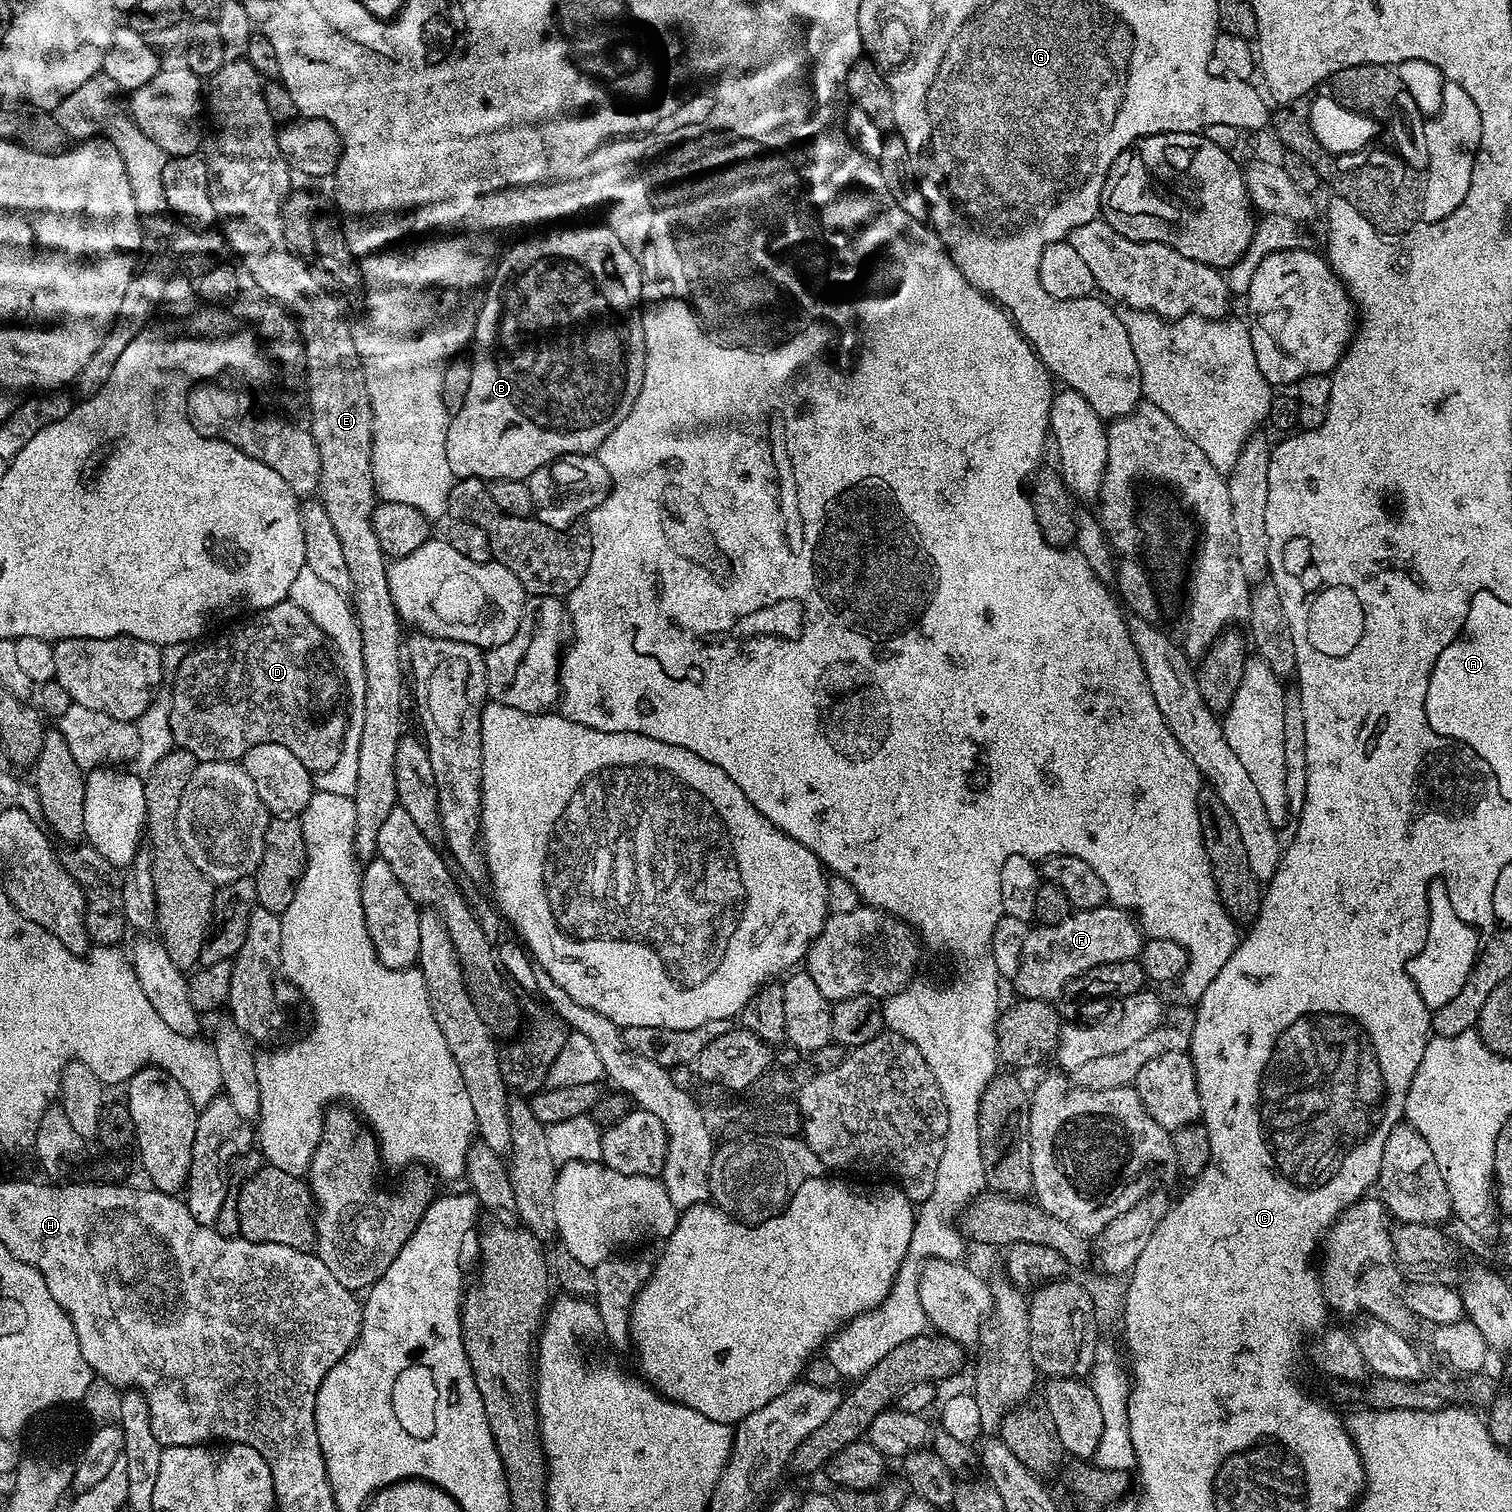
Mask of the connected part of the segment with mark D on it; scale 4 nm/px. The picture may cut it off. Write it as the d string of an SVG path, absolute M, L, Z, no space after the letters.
M289 599L241 620L244 621L237 628L222 633L209 644L201 643L196 646L201 648L181 658L176 677L172 680L172 700L168 704L175 747L194 754L197 762L236 762L254 746L277 744L286 746L286 750L290 750L290 754L294 754L294 758L298 758L309 772L328 770L342 746L345 714L342 701L346 696L337 657L328 637L305 610L298 610Z

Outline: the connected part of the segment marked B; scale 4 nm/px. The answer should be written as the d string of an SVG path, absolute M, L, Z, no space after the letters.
M564 228L561 232L548 232L545 236L536 236L533 240L524 240L516 244L504 257L499 257L490 279L487 281L488 293L484 296L484 305L479 305L476 313L476 331L471 345L470 391L466 393L466 402L448 421L446 434L446 462L450 462L453 477L476 476L485 482L489 480L527 481L534 470L546 466L559 456L582 456L595 453L606 442L606 438L626 418L642 390L644 377L644 322L641 309L636 303L642 300L642 274L640 262L632 255L626 245L614 234L611 228Z

